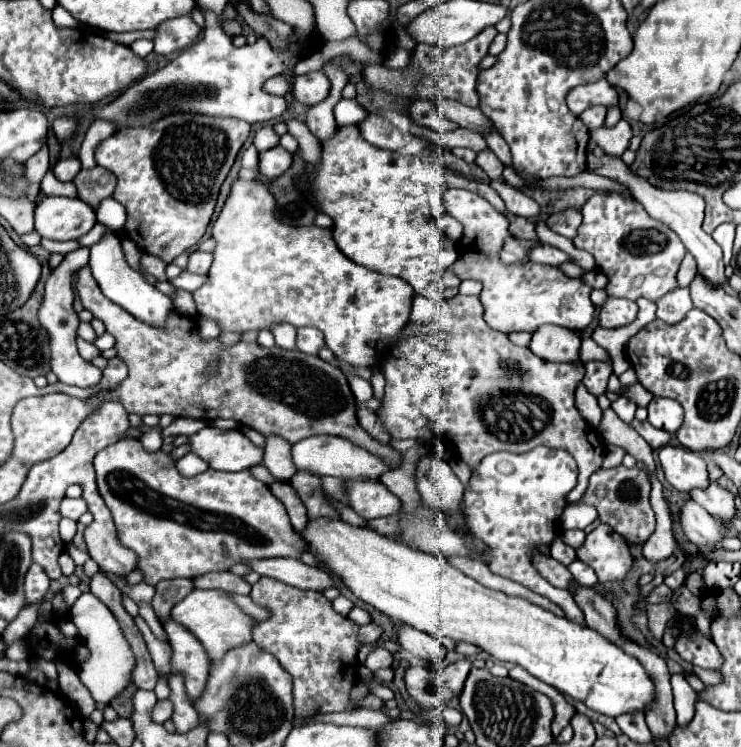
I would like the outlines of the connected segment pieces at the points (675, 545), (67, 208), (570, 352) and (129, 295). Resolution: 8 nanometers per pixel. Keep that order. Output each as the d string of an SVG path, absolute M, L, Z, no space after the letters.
M651 475L651 507L655 511L655 517L657 517L657 527L655 527L655 533L645 541L643 545L643 555L649 559L649 561L663 561L667 559L669 555L673 555L675 549L684 551L682 546L673 537L673 531L671 531L671 515L669 515L669 507L663 499L663 493L661 493L661 483L657 481L655 475Z
M45 197L35 209L35 231L53 241L79 239L97 223L93 209L81 199Z
M543 325L533 333L529 349L551 363L575 363L579 361L581 337L559 325Z
M115 233L103 237L97 245L91 247L91 257L89 257L89 265L91 265L91 271L93 271L93 277L95 281L99 283L103 295L121 305L125 311L129 311L133 317L137 317L139 321L151 325L151 327L163 327L169 319L169 315L173 313L173 303L171 299L157 291L153 285L149 285L137 271L133 271L125 257L123 257L123 251L121 251L121 239L115 237Z

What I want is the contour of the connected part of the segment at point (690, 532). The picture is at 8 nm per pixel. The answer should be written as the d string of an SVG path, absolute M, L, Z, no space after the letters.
M695 501L685 503L681 509L681 521L685 535L699 547L715 547L715 543L723 539L723 529L719 523Z

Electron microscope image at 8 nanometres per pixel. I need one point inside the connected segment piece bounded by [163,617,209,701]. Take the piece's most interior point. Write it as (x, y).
(189, 658)

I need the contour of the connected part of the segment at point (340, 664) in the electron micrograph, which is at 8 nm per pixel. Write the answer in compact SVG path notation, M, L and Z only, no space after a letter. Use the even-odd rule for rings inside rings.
M261 577L251 591L251 599L271 611L271 619L257 623L253 639L261 649L273 653L281 667L293 677L295 715L311 717L319 713L345 711L349 691L357 681L357 625L335 613L329 599L319 591L301 591L271 577Z

